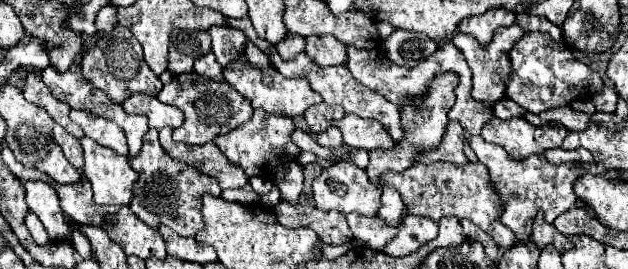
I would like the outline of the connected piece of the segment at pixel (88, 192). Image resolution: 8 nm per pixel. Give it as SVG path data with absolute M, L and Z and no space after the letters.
M84 177L72 185L58 183L58 185L54 185L54 189L58 191L62 211L82 225L102 227L102 217L118 211L116 205L108 205L108 207L96 205L92 199L92 187L90 187L88 179L84 179Z

